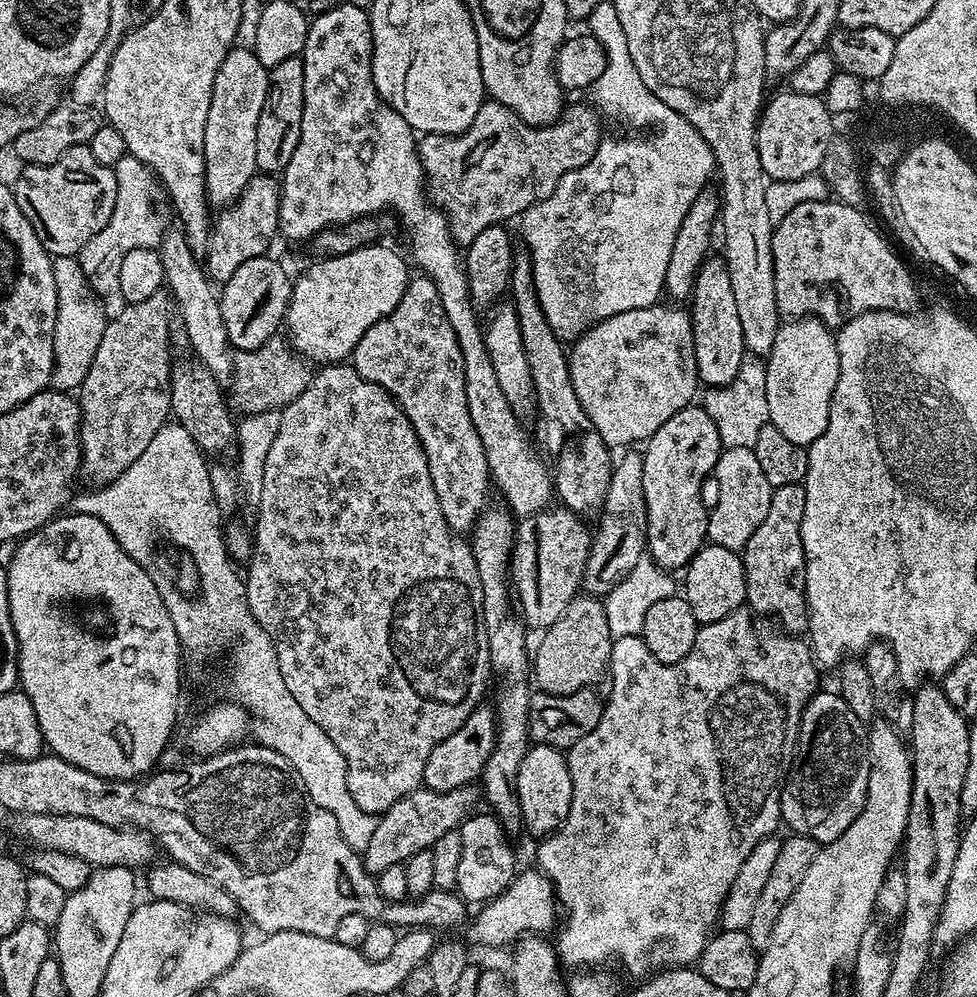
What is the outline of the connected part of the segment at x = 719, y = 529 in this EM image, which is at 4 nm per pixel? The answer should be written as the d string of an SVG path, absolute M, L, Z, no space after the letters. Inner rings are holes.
M723 449L714 475L718 480L719 495L718 504L708 514L707 543L740 552L770 511L772 487L770 482L766 482L766 474L762 474L762 466L758 466L758 458L751 449Z

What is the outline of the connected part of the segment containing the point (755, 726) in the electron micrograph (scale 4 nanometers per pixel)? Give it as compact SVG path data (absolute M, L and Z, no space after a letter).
M748 610L739 612L731 612L726 614L726 618L722 618L718 622L710 622L709 624L701 624L697 627L696 637L694 638L694 646L690 650L690 654L686 654L686 658L682 658L682 662L677 664L660 664L650 654L650 650L646 650L646 642L644 637L618 637L612 641L612 653L610 654L610 689L612 693L606 696L604 705L604 713L598 722L598 726L594 726L594 730L590 730L590 734L586 734L586 738L582 738L572 748L567 749L568 769L570 770L570 778L574 786L574 794L570 802L570 810L568 816L564 820L559 832L543 837L539 841L540 849L536 852L535 863L541 872L544 872L550 878L550 882L556 891L556 903L562 909L562 919L558 924L558 931L555 933L554 947L563 963L568 964L572 970L580 970L585 966L608 966L611 960L620 960L622 967L626 968L630 975L640 976L636 978L644 978L653 970L664 970L669 966L692 966L700 959L704 947L708 945L708 941L714 932L714 925L720 919L720 906L724 903L726 894L730 890L730 886L734 882L734 878L738 878L738 870L742 870L742 862L746 862L746 854L750 854L750 850L754 850L754 846L758 846L760 840L769 839L773 835L772 832L776 828L776 824L781 823L780 818L780 790L787 775L788 769L792 766L792 757L796 754L796 736L800 733L800 719L804 713L804 707L810 702L810 698L816 695L818 685L816 685L816 672L818 673L818 665L816 657L812 654L812 649L807 639L801 638L796 634L789 634L783 630L772 628L759 628L755 624L753 613Z

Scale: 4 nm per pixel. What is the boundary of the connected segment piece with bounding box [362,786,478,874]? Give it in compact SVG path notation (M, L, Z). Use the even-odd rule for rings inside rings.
M419 787L416 791L406 794L406 798L398 798L394 806L386 809L377 819L374 826L374 838L370 838L370 846L365 848L362 859L366 870L378 874L386 870L386 866L403 864L414 854L426 852L431 849L438 838L447 832L455 832L460 825L473 815L478 800L478 792L475 787L459 788L458 790L446 790L435 792L426 787Z

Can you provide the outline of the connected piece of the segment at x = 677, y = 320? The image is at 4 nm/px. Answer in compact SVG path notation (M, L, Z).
M657 302L648 308L607 316L605 320L595 321L571 348L567 359L574 394L578 394L582 410L586 410L590 422L594 422L594 430L602 434L602 442L606 442L609 449L624 450L647 442L662 425L674 418L674 414L678 414L678 410L695 401L692 399L698 389L698 377L694 362L694 330L687 307Z

